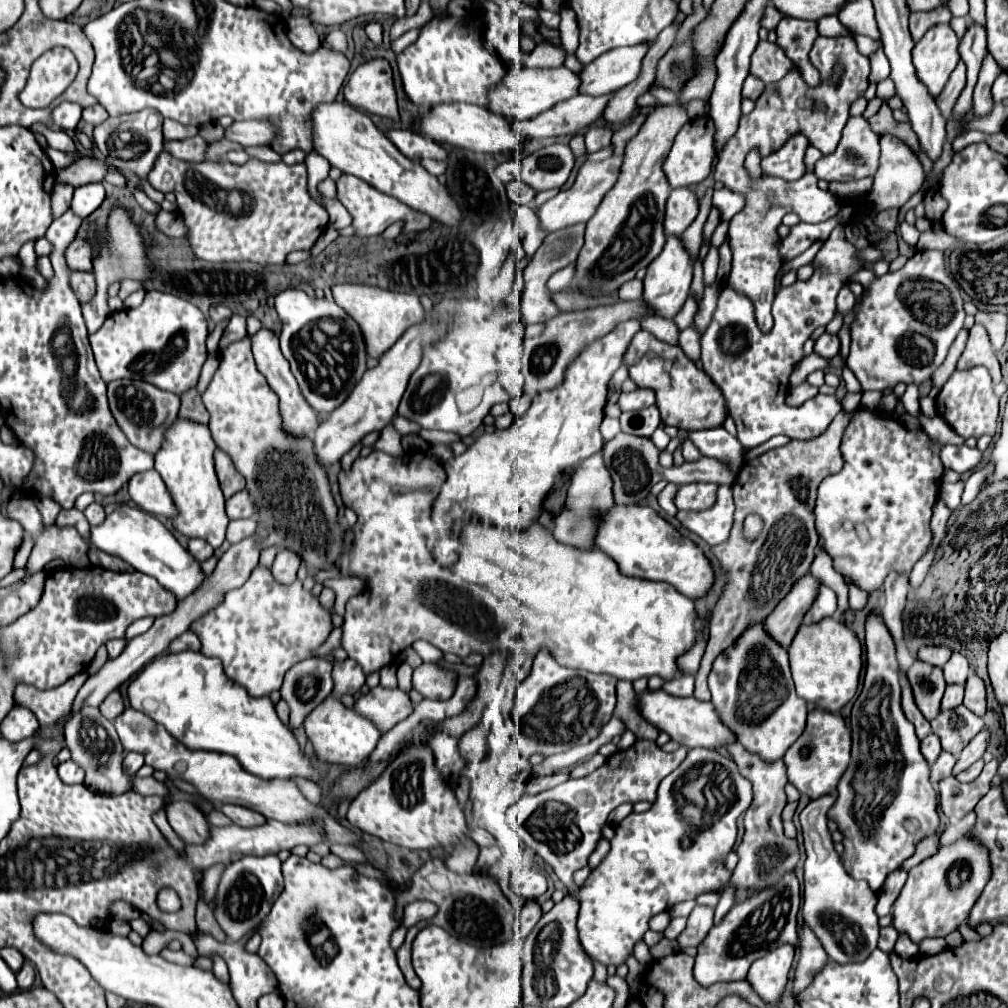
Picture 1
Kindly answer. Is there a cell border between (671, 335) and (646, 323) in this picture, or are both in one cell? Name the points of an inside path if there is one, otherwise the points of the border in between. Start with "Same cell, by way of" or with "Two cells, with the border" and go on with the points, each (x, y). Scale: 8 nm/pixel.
Same cell, by way of (663, 325)

